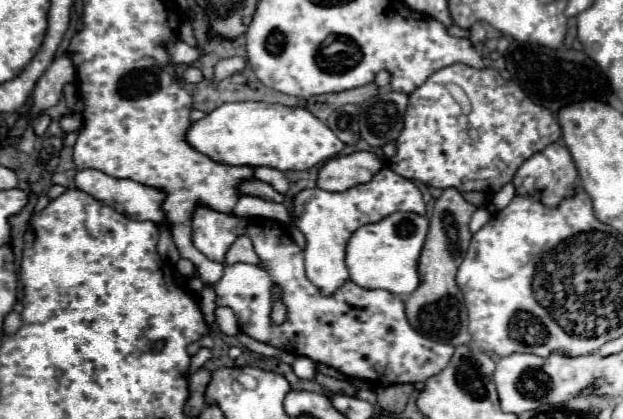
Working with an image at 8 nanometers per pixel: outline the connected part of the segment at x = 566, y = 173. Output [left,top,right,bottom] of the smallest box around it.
[513,142,579,206]

